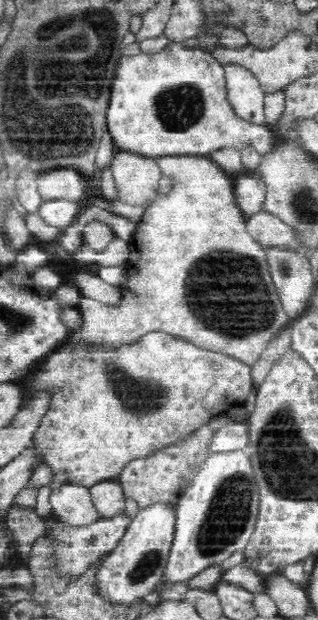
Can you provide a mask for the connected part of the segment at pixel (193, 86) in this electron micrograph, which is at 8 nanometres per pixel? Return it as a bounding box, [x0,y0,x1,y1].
[107,42,273,157]

